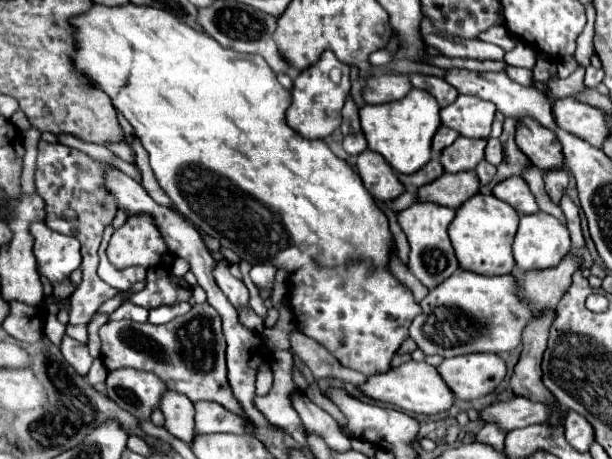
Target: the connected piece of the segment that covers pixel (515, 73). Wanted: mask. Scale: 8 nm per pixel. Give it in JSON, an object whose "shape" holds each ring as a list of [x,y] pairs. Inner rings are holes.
{"shape":[[[506,66],[504,70],[508,74],[510,80],[522,84],[522,86],[534,86],[534,76],[532,76],[532,70],[526,70],[526,68],[514,68],[514,66]]]}

